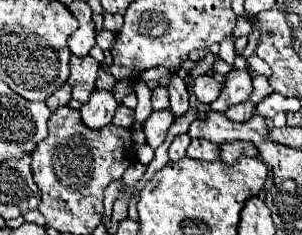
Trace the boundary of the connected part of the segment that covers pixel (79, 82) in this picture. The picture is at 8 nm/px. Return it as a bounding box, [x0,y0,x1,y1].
[69,57,99,103]

